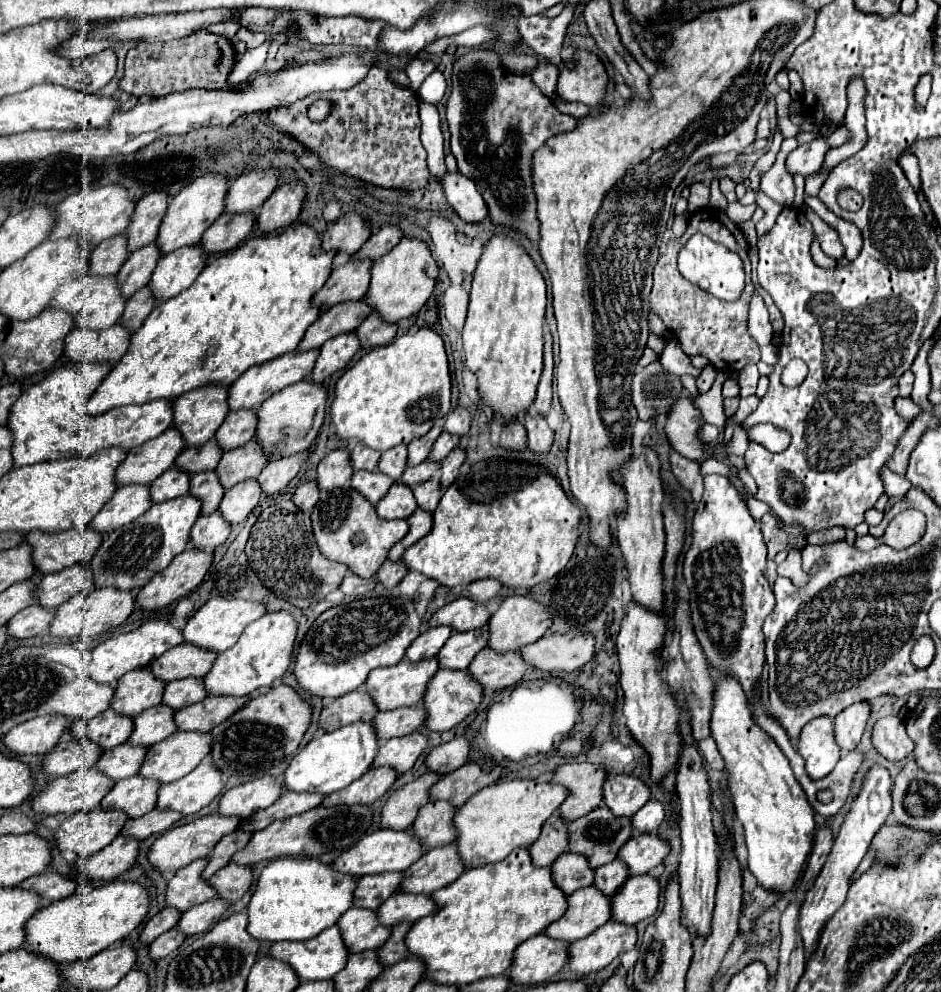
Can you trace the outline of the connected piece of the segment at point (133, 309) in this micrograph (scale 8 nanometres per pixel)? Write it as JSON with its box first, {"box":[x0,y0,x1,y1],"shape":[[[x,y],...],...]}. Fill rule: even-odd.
{"box":[119,287,155,331],"shape":[[[143,287],[141,291],[137,291],[127,303],[125,303],[125,311],[119,319],[119,325],[125,327],[127,331],[135,331],[141,327],[141,323],[145,321],[145,317],[151,313],[151,309],[155,307],[153,297],[149,297],[147,287]]]}

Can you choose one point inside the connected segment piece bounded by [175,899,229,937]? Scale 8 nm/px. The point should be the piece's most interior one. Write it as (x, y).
(198, 919)

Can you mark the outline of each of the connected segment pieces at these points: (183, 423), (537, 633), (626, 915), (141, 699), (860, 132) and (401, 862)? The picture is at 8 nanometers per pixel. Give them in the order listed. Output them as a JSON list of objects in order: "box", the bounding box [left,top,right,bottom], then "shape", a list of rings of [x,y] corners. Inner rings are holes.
[{"box":[173,387,227,447],"shape":[[[201,387],[201,391],[189,391],[173,401],[173,427],[185,439],[185,447],[199,447],[215,435],[227,413],[225,391]]]},{"box":[487,597,551,653],"shape":[[[507,597],[487,623],[487,629],[489,629],[487,647],[497,653],[519,651],[523,645],[529,645],[529,643],[537,641],[539,637],[543,637],[543,633],[549,629],[549,625],[551,625],[551,615],[537,601],[533,601],[529,597]]]},{"box":[611,875,659,925],"shape":[[[649,875],[629,877],[627,883],[611,897],[611,919],[625,925],[635,925],[651,917],[659,905],[659,883]]]},{"box":[109,669,165,715],"shape":[[[137,669],[123,675],[115,685],[109,707],[119,715],[139,715],[141,711],[161,703],[165,683],[155,679],[149,669]]]},{"box":[821,79,865,169],"shape":[[[855,79],[853,85],[849,85],[849,109],[845,115],[845,129],[849,131],[847,143],[843,143],[837,149],[831,149],[825,155],[821,169],[833,169],[841,159],[847,159],[849,155],[855,155],[865,145],[865,115],[863,115],[863,97],[865,87],[861,79]]]},{"box":[329,829,423,877],"shape":[[[381,829],[367,837],[363,837],[357,845],[341,853],[329,867],[339,873],[357,873],[355,877],[369,875],[369,873],[385,873],[385,871],[405,871],[409,865],[413,865],[423,855],[423,849],[419,847],[419,841],[411,837],[409,831],[389,831]]]}]

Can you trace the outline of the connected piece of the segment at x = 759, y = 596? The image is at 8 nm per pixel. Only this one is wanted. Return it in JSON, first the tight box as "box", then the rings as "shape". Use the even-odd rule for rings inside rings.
{"box":[683,475,775,697],"shape":[[[705,475],[703,481],[705,493],[693,517],[691,547],[683,561],[683,577],[691,593],[693,627],[711,665],[717,671],[733,673],[751,697],[751,687],[759,683],[765,661],[761,627],[775,607],[775,597],[763,577],[767,547],[733,481],[725,475]]]}

